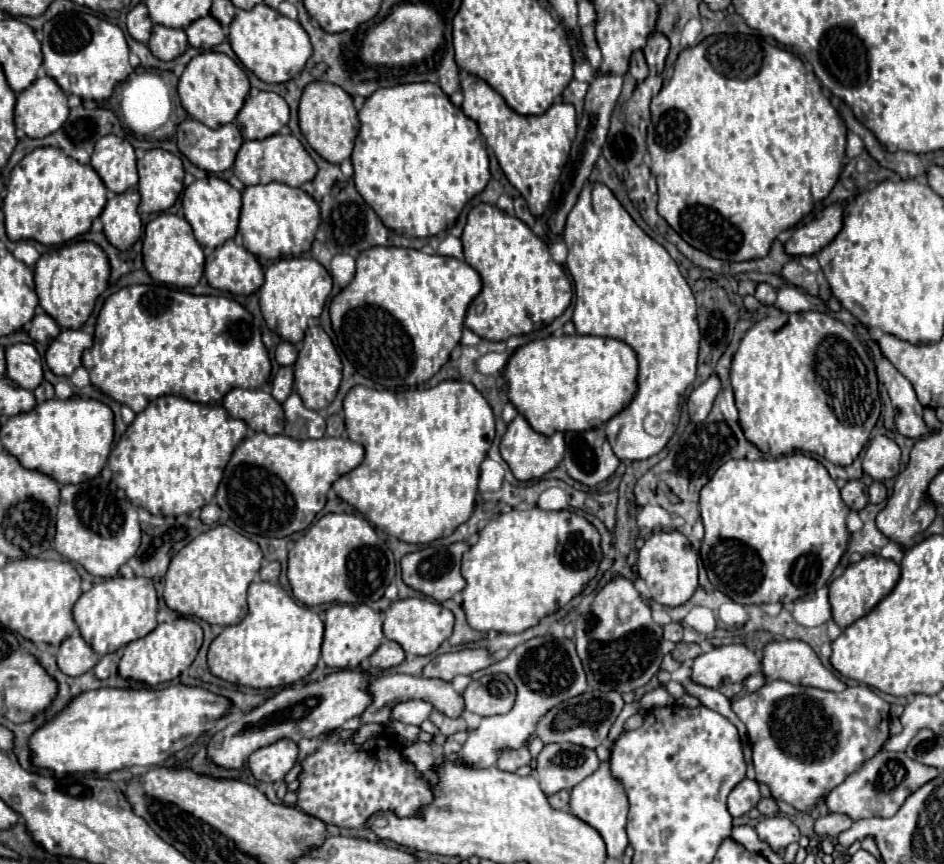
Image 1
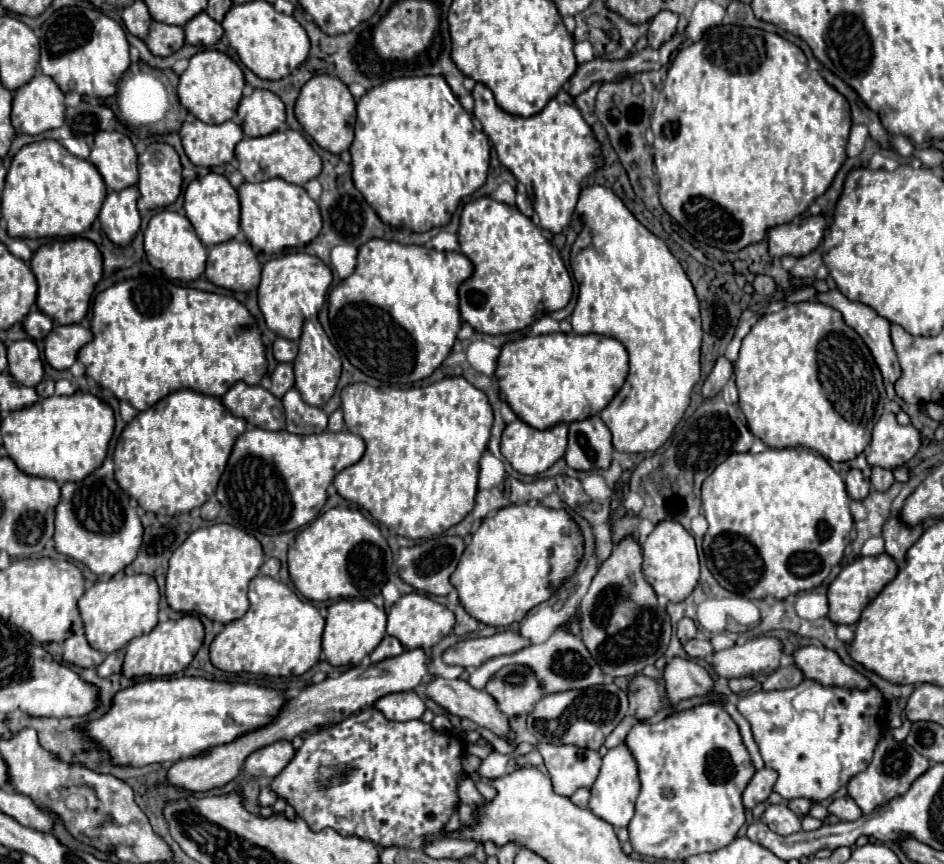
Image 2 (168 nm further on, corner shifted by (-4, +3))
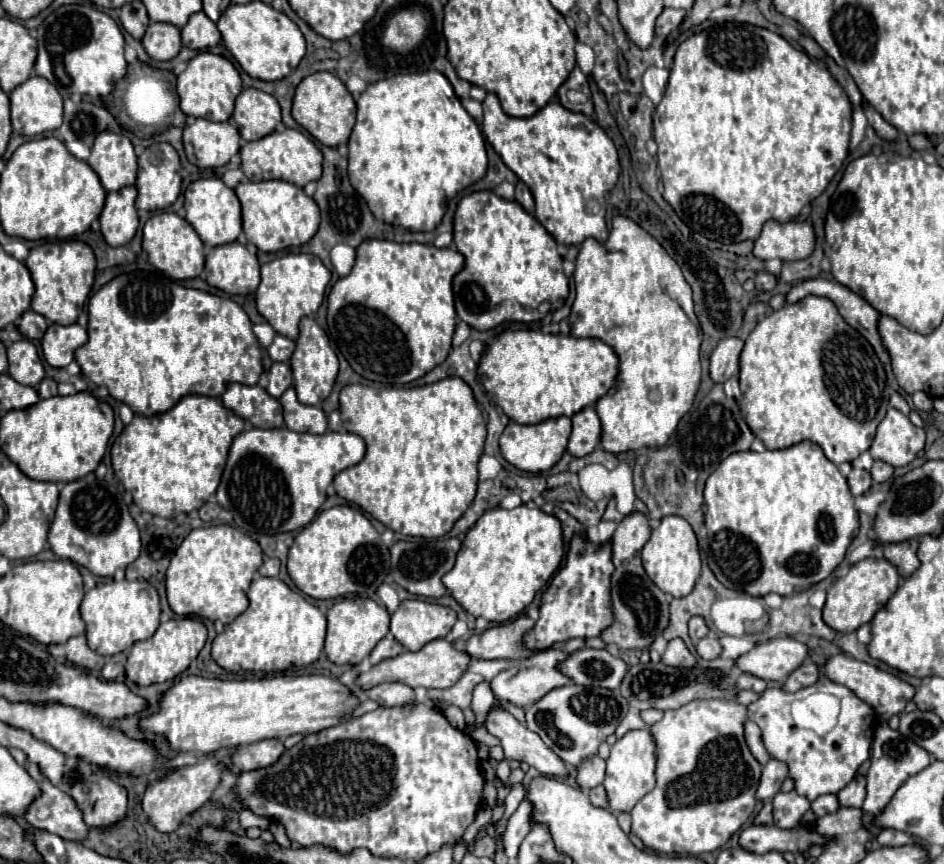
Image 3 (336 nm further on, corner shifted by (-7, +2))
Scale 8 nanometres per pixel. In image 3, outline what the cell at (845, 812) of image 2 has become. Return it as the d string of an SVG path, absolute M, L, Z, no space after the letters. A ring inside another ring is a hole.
M855 777L845 789L837 793L841 807L861 807L865 799L865 777Z

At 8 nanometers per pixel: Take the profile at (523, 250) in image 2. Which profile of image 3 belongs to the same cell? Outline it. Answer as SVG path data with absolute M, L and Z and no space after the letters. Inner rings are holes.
M477 191L465 195L455 211L453 241L457 251L465 257L465 267L453 279L457 317L477 331L489 331L503 323L531 323L537 319L537 307L543 301L551 303L551 309L559 309L569 295L569 279L563 273L563 259L557 253L555 239L547 229L531 217L517 201L497 197L493 191Z

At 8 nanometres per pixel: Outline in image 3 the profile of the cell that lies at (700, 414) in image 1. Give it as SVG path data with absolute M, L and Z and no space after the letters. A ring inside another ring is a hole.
M737 337L723 339L711 355L711 379L717 385L723 385L729 377L739 371L739 353L743 349L743 341Z

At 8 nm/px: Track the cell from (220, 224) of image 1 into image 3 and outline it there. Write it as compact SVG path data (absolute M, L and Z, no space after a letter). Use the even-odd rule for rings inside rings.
M219 177L193 181L185 191L185 219L195 227L201 241L209 247L233 243L241 233L241 203L233 189L229 189Z

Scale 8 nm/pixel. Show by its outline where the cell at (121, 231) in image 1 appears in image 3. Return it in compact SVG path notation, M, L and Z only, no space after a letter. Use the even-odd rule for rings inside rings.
M123 187L119 191L107 193L107 201L99 221L101 221L101 233L111 247L125 245L133 239L139 227L135 199L137 199L135 187Z

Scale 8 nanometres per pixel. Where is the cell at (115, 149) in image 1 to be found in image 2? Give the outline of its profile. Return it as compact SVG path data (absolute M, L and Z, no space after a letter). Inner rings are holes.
M98 132L88 158L110 190L124 190L138 182L136 150L120 132Z

